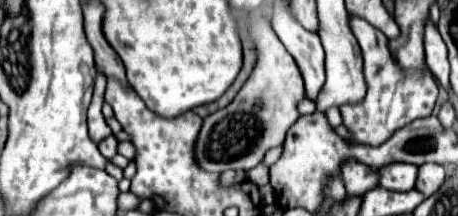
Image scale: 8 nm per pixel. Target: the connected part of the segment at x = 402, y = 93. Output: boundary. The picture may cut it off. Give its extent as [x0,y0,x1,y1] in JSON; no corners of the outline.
[341,16,437,146]

